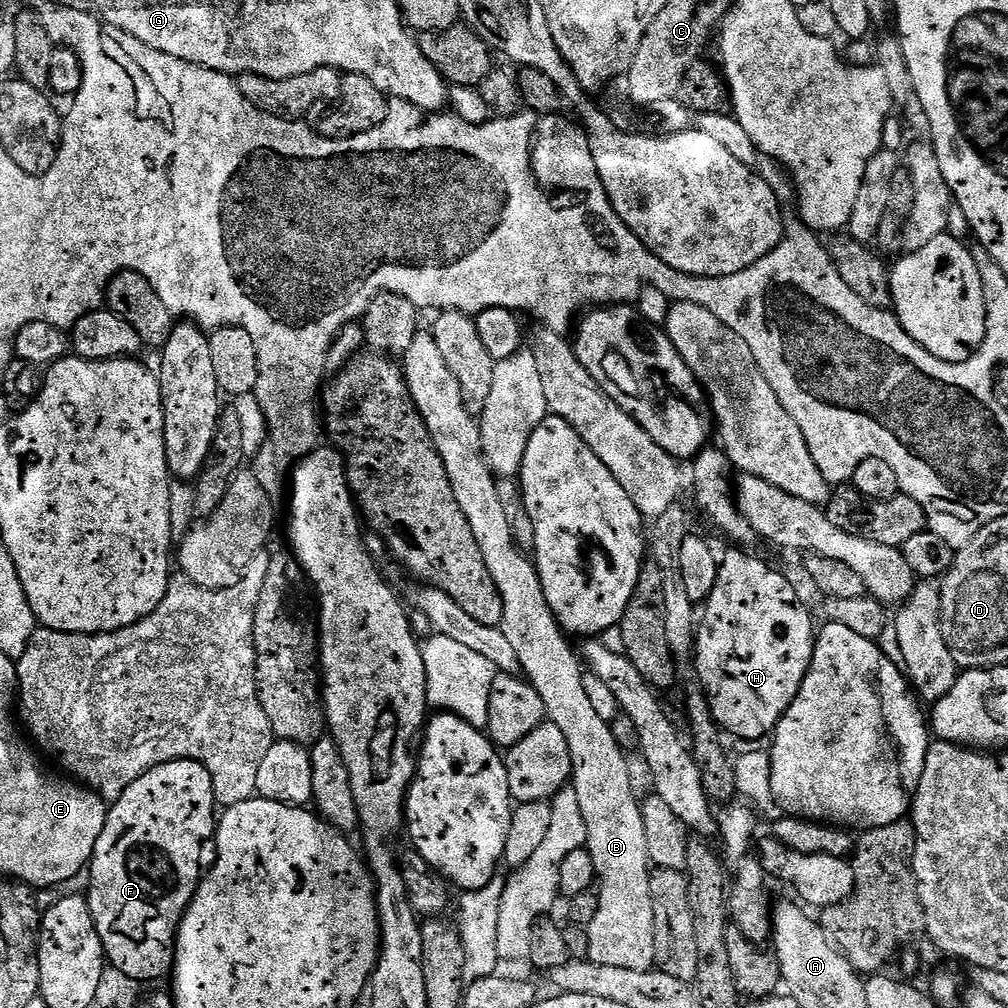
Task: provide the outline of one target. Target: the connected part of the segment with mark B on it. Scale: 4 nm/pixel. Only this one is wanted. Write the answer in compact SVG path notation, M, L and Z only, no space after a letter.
M431 331L416 333L410 350L403 354L402 367L412 400L446 466L454 496L466 514L466 522L470 522L470 530L474 530L474 542L478 542L478 550L482 550L482 562L486 562L494 586L498 586L498 594L502 594L499 628L506 634L514 654L518 654L524 679L538 690L547 719L562 730L566 746L570 746L570 792L572 788L580 820L584 823L583 843L592 859L600 898L594 918L586 925L587 959L602 966L622 966L622 970L649 971L656 962L650 861L646 854L646 830L642 830L640 800L632 797L632 776L628 773L625 749L614 738L611 723L598 718L586 694L586 686L582 686L586 672L577 649L546 602L535 563L514 542L509 509L504 509L497 477L484 461L477 417L466 410L458 378L454 378L450 366L446 366L446 358L442 358Z

